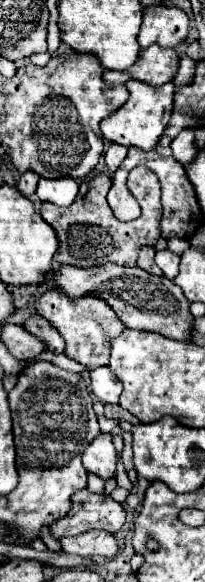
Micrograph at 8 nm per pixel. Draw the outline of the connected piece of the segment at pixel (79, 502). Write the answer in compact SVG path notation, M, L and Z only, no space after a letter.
M87 488L73 496L71 512L51 526L53 536L59 540L63 536L75 536L87 530L105 530L115 534L125 524L125 510L119 502L103 494L91 494Z

